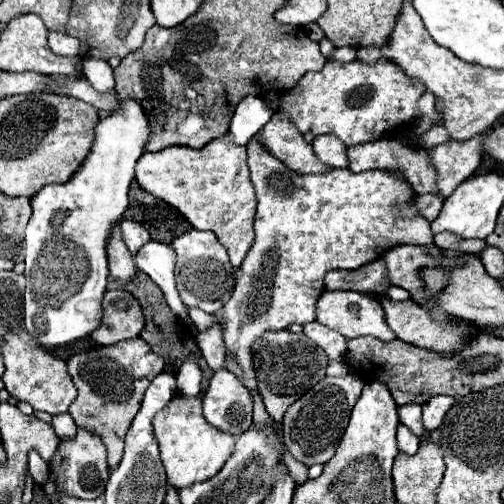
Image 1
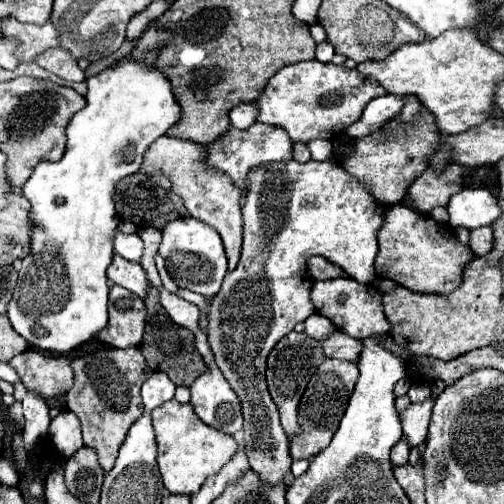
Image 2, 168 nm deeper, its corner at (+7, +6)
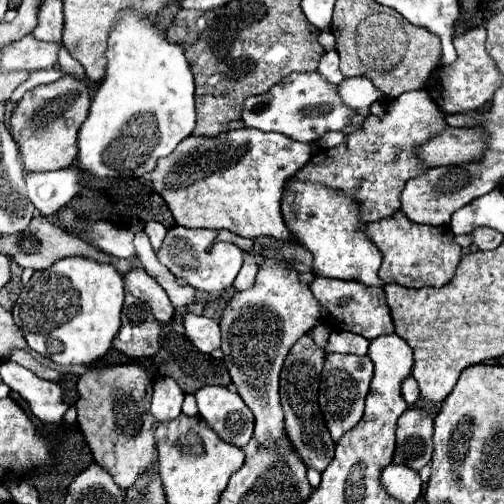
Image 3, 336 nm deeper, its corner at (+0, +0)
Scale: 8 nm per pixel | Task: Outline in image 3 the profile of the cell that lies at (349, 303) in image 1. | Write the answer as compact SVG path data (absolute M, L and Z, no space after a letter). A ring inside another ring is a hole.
M316 276L316 280L310 284L312 294L320 302L322 318L320 322L328 326L334 332L348 330L352 334L364 336L366 340L374 340L382 334L392 334L394 324L390 318L390 308L386 304L386 296L382 288L370 288L354 280L334 280L334 278L322 278Z

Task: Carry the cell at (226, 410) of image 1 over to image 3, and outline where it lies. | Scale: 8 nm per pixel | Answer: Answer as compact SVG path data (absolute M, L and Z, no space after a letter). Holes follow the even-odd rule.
M204 386L194 396L200 416L224 442L240 448L250 442L254 416L236 390L226 386Z

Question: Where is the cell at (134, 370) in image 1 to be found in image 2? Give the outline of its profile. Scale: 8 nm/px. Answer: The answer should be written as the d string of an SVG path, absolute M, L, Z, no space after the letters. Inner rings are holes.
M111 348L103 352L103 358L99 358L99 354L97 358L77 358L71 362L71 368L75 374L75 382L67 392L67 408L81 420L85 446L97 452L101 468L109 472L133 420L143 414L139 390L151 374L151 368L145 364L139 348Z

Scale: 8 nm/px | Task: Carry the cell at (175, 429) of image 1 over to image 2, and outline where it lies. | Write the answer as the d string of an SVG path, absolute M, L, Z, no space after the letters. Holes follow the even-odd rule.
M169 400L155 408L151 416L157 438L157 466L161 472L161 480L171 494L191 496L193 492L197 492L201 484L209 476L215 476L239 448L239 444L231 436L205 426L205 422L201 422L193 412L191 404Z

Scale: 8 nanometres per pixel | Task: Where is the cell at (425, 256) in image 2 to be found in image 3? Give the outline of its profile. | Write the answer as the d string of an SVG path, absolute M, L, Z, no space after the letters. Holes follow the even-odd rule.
M402 210L388 218L368 224L368 236L382 252L382 266L378 270L384 284L400 284L406 288L440 288L446 286L464 256L462 246L454 244L454 232L448 226L424 226L412 222Z

